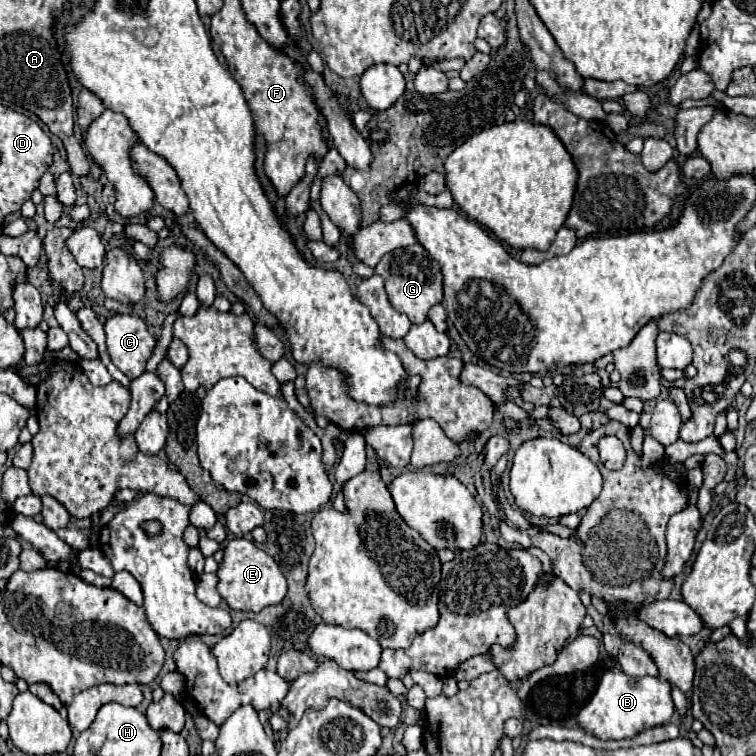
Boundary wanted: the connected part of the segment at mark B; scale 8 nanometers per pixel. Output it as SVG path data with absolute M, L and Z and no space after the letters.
M620 669L606 671L598 683L598 689L590 703L576 715L578 725L592 737L602 741L628 739L656 725L670 721L674 703L670 697L670 683L660 677L628 677Z

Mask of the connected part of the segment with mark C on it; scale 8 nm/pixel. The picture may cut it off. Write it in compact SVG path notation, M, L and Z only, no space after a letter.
M115 314L104 325L106 345L112 363L126 375L138 377L154 353L156 339L144 319L131 314Z

